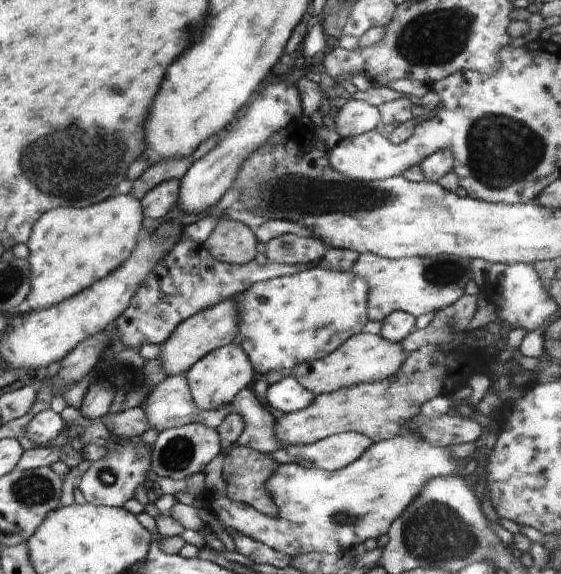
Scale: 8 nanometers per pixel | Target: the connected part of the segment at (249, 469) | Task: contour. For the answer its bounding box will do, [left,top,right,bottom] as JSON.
[223,447,280,516]

